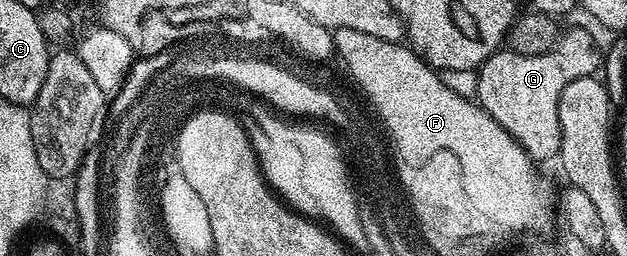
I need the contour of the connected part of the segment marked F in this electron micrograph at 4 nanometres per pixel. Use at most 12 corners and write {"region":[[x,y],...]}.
{"region":[[333,32],[409,160],[453,147],[473,206],[545,233],[555,191],[412,47]]}

